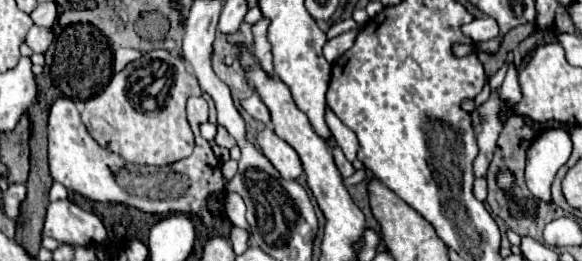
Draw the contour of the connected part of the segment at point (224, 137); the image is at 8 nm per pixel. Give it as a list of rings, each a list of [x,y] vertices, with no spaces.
[[[220,125],[217,126],[217,133],[214,141],[217,145],[228,148],[229,150],[236,145],[234,138]]]

